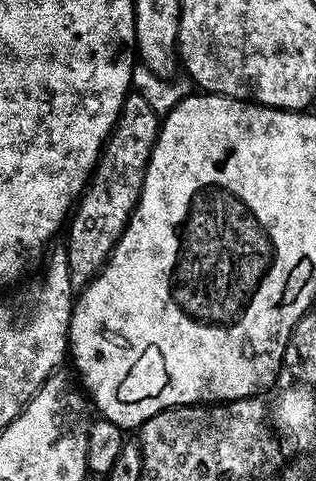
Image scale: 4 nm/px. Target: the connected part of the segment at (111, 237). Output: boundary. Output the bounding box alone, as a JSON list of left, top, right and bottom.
[63,92,162,288]

